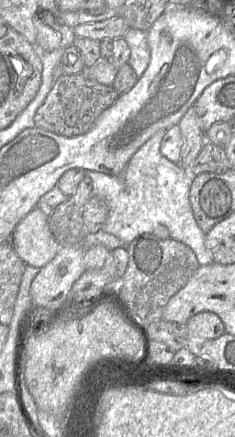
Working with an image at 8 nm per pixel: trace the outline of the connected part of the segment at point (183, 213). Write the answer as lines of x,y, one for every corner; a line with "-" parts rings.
158,131
142,145
120,175
85,170
93,182
92,197
104,200
109,209
103,230
128,245
143,234
153,234
158,225
163,225
168,228
172,239
194,251
199,265
212,264
213,257
205,247
206,234
196,223
190,203
192,176
180,163
171,162
161,153
165,132

